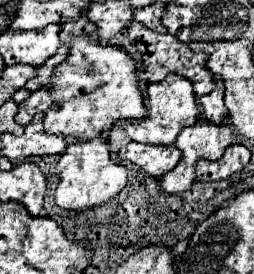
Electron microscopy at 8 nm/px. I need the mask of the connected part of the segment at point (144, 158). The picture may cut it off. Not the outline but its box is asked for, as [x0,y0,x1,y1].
[118,142,182,178]

